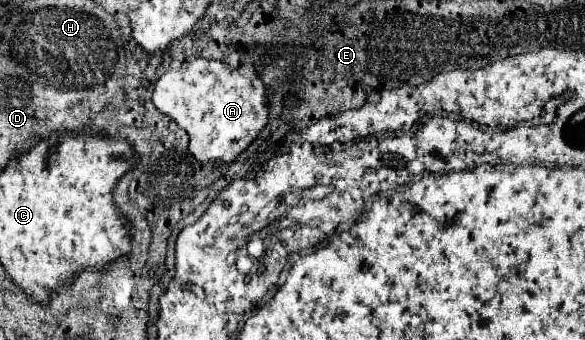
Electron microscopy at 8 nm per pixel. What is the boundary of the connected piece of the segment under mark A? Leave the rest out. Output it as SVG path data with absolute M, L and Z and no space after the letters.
M258 47L247 49L237 71L232 73L220 61L196 57L184 69L170 69L158 79L152 103L188 133L188 149L200 163L212 159L234 161L264 129L268 121L266 87L254 67L262 53L265 52Z

